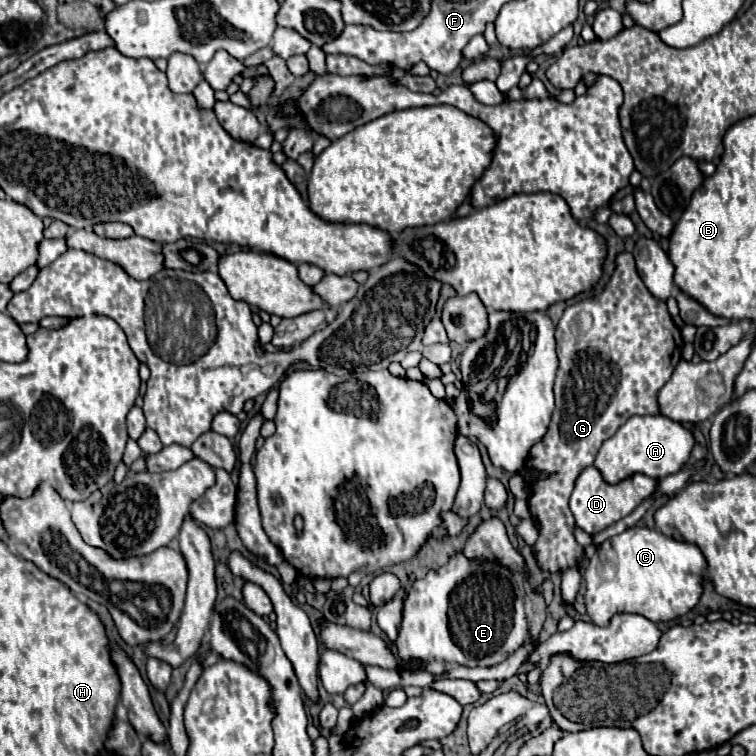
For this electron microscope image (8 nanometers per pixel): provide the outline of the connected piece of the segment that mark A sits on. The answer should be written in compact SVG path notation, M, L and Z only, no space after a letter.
M658 414L658 416L632 416L622 424L614 436L602 442L594 468L600 470L606 484L618 484L634 474L646 474L650 478L666 478L684 468L690 450L694 446L694 436L682 424Z

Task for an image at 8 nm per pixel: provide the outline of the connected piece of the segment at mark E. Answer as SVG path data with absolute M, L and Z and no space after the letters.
M456 552L446 566L430 570L422 580L416 580L404 598L402 624L398 628L396 650L402 660L410 656L422 660L444 660L460 666L492 666L500 664L518 650L530 634L524 596L518 596L518 582L508 566L502 566L496 560L486 558L466 558L462 552Z

